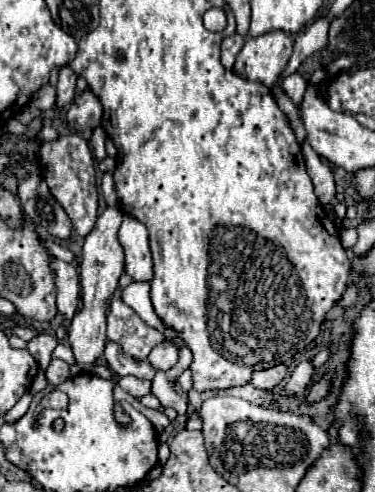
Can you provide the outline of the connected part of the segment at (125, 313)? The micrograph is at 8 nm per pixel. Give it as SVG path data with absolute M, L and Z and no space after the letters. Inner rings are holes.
M116 291L108 305L108 339L122 345L122 349L134 359L146 359L148 353L164 341L164 335L146 325Z

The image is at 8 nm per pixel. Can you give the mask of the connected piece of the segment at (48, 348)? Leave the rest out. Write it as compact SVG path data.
M38 333L38 335L28 343L28 351L32 353L32 357L36 359L36 363L38 363L38 367L40 367L42 371L46 371L46 367L50 365L52 353L54 353L56 345L58 345L58 341L56 341L56 337L50 335L50 333Z

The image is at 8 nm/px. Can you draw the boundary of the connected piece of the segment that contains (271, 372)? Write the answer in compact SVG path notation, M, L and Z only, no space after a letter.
M274 365L274 367L270 367L270 369L266 369L266 371L256 371L254 375L252 375L252 385L256 387L256 389L266 389L266 391L270 391L270 389L274 389L278 383L282 383L282 379L286 377L286 365Z

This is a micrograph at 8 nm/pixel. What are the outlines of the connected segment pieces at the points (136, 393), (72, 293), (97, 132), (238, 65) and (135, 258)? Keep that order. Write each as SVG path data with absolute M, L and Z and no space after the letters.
M128 375L119 379L120 387L135 399L139 399L147 394L151 394L151 382L142 382L146 380L137 379Z
M60 259L52 261L52 269L56 271L56 291L58 291L58 313L64 319L72 319L78 313L80 301L80 277L74 265L64 263Z
M102 127L94 129L94 135L92 135L92 141L90 141L90 145L92 145L94 157L96 157L96 161L98 161L98 163L106 159L106 151L104 151L104 141L106 141L106 133L104 133L104 129L102 129Z
M270 31L260 37L250 37L236 57L234 73L238 73L248 81L258 81L264 83L266 87L272 87L280 81L280 73L284 71L290 55L292 55L292 39L284 31Z
M124 215L118 239L126 253L126 273L134 281L152 281L152 253L148 243L148 229L132 215Z

